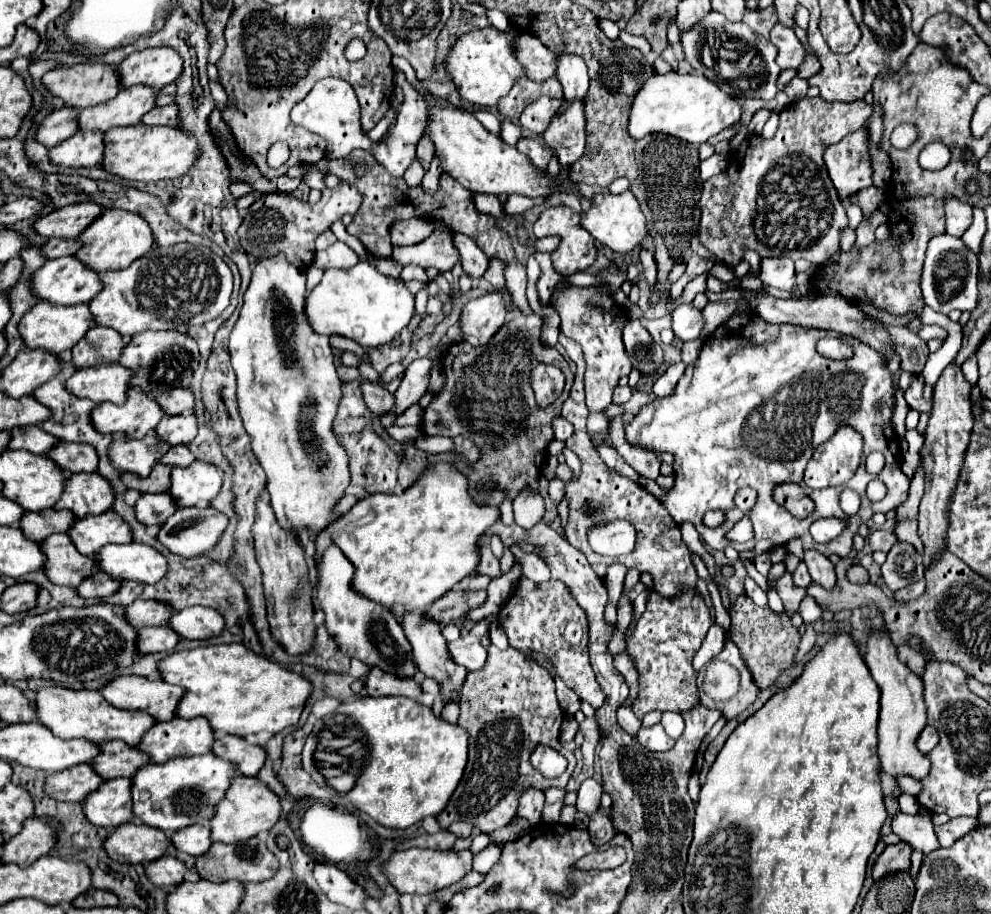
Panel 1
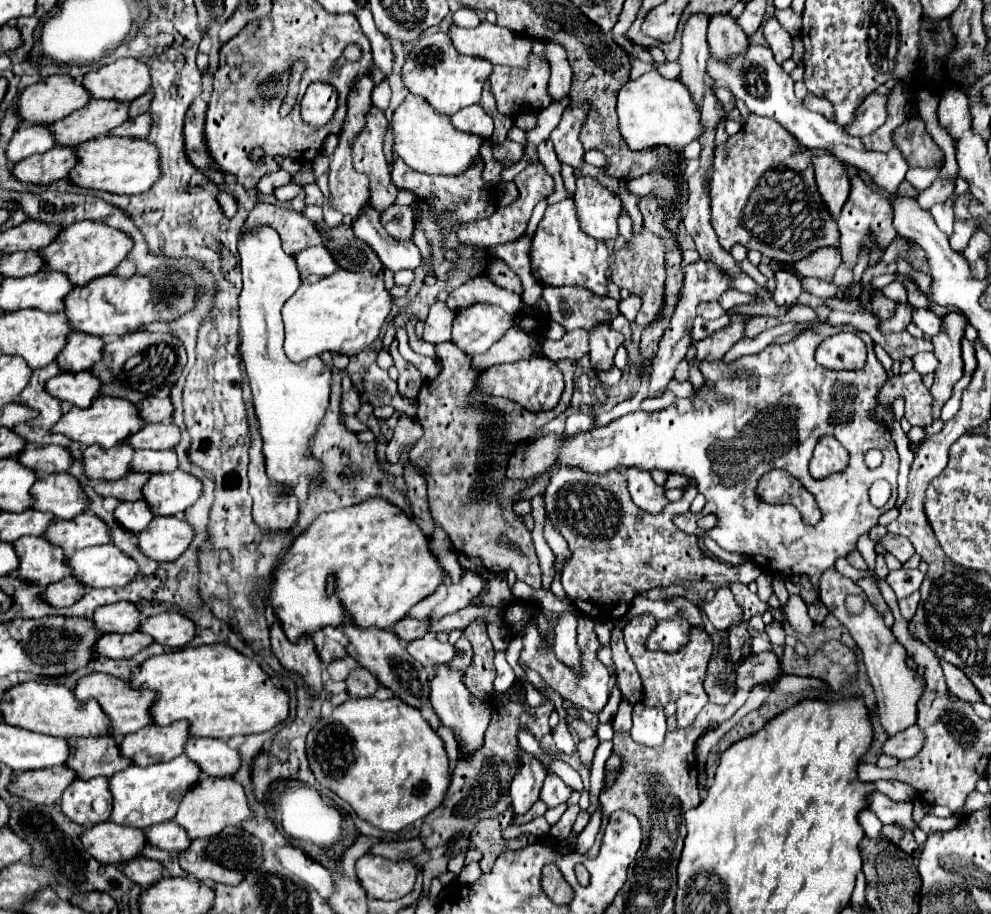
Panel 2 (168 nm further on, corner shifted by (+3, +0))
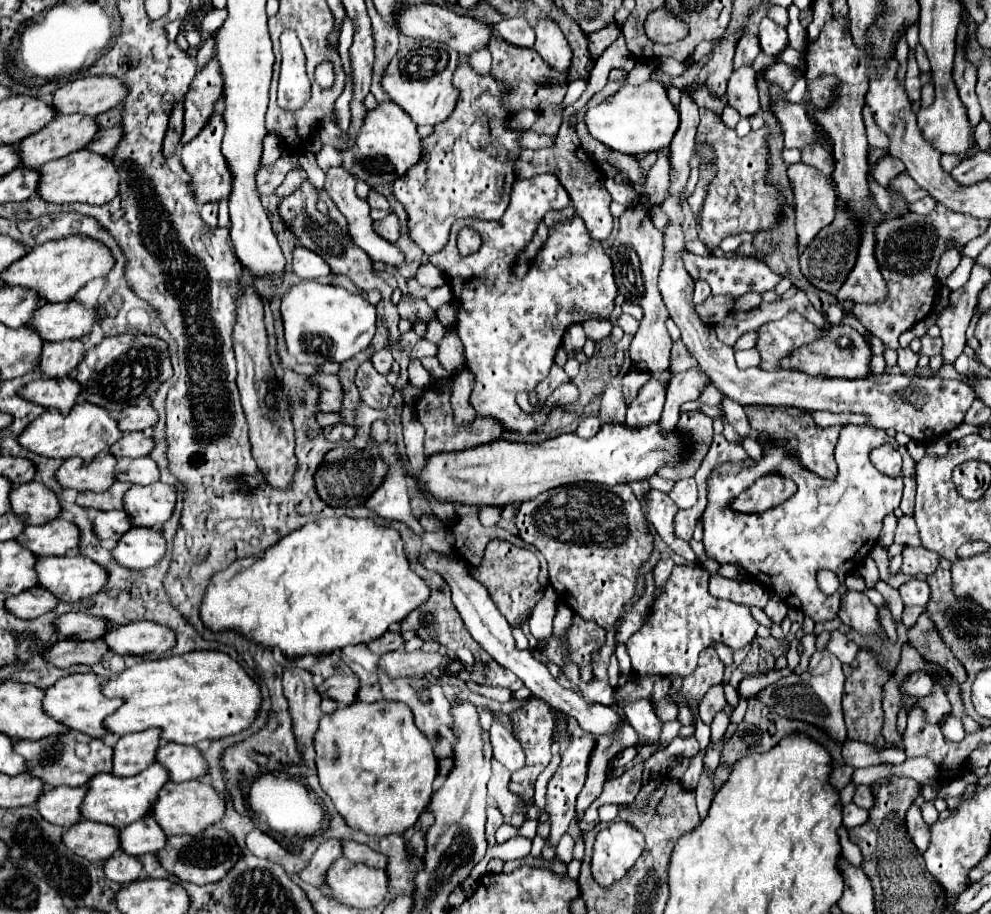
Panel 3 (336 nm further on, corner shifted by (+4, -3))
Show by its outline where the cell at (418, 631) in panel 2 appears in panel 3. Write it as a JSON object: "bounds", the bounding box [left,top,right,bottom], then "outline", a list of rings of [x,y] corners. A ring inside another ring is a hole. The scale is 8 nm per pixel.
{"bounds":[369,630,405,654],"outline":[[[389,630],[387,634],[383,634],[381,638],[369,642],[369,648],[375,652],[375,654],[387,654],[387,652],[393,652],[393,650],[399,650],[405,646],[405,640],[401,636],[401,632],[397,630]]]}

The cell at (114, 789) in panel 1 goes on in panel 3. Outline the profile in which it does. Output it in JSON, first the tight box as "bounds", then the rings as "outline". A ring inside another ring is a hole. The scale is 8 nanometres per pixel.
{"bounds":[37,786,87,828],"outline":[[[87,786],[49,788],[37,802],[39,814],[53,824],[71,828],[75,822],[83,820],[79,818],[79,804],[83,804],[83,794],[87,794]]]}

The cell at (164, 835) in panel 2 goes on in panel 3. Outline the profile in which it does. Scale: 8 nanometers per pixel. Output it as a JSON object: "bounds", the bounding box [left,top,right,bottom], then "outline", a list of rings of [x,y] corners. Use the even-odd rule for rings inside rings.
{"bounds":[121,814,167,856],"outline":[[[147,814],[145,818],[121,828],[121,850],[131,856],[141,856],[147,852],[159,852],[167,844],[167,836],[161,826]]]}

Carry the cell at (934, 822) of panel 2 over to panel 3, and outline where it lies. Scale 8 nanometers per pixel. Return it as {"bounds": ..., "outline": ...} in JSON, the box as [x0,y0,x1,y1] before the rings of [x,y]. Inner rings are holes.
{"bounds":[921,802,939,826],"outline":[[[923,802],[921,812],[923,812],[923,820],[925,820],[929,826],[933,826],[933,824],[939,820],[939,812],[935,810],[933,802]]]}

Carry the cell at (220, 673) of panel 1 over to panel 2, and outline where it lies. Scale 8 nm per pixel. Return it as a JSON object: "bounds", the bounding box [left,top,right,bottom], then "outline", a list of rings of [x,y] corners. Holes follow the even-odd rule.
{"bounds":[130,647,288,739],"outline":[[[184,647],[166,655],[156,655],[146,659],[138,673],[132,675],[130,687],[152,689],[158,693],[150,707],[150,717],[154,725],[168,725],[172,721],[184,719],[190,725],[190,735],[194,737],[216,737],[230,739],[234,735],[252,735],[268,731],[280,725],[288,717],[288,693],[274,687],[270,677],[260,669],[260,665],[232,647]]]}

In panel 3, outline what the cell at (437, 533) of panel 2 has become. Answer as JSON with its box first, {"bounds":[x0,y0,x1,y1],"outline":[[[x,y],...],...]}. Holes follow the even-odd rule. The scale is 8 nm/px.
{"bounds":[367,460,425,536],"outline":[[[401,460],[389,466],[387,478],[381,482],[375,494],[367,498],[367,506],[387,520],[401,520],[409,524],[409,527],[420,536],[425,532],[418,519],[411,516],[409,494],[407,494],[407,484],[405,484],[405,468]]]}

